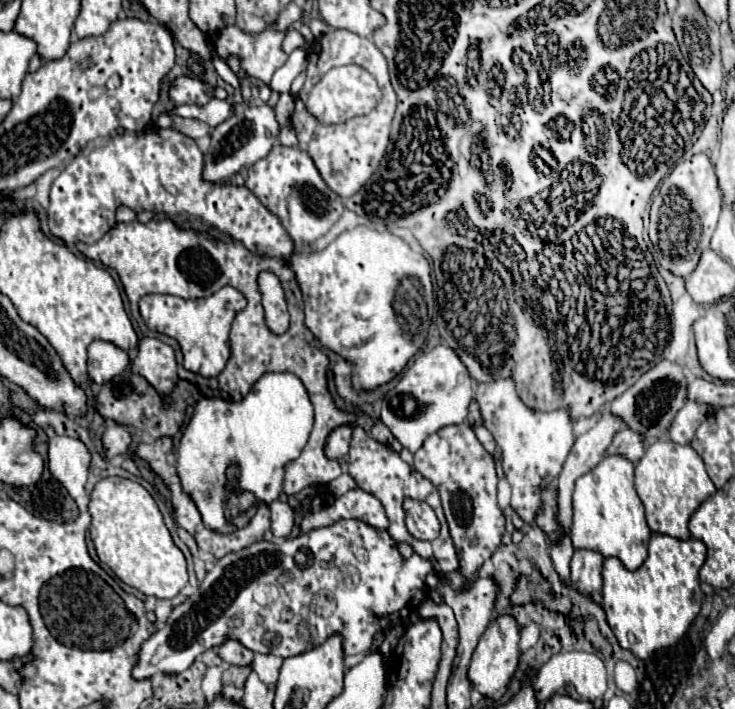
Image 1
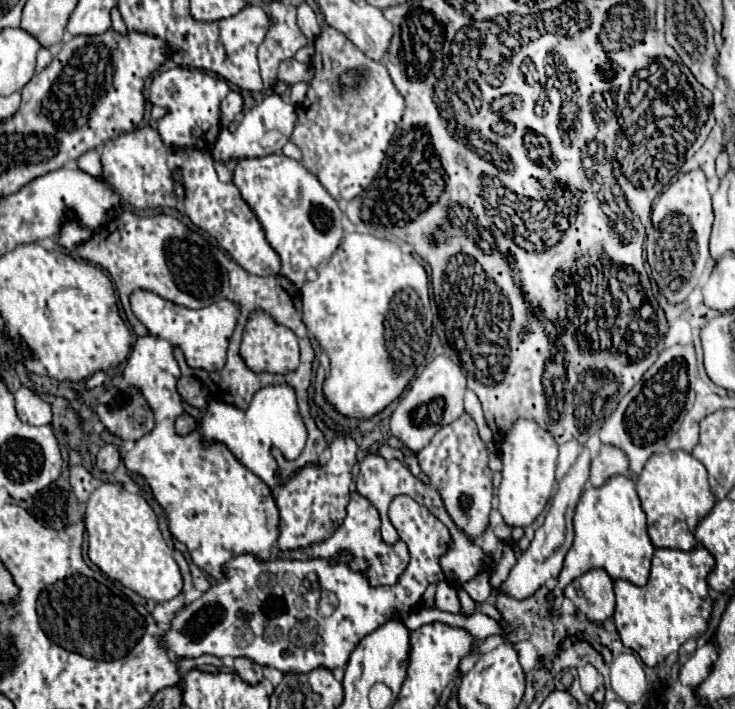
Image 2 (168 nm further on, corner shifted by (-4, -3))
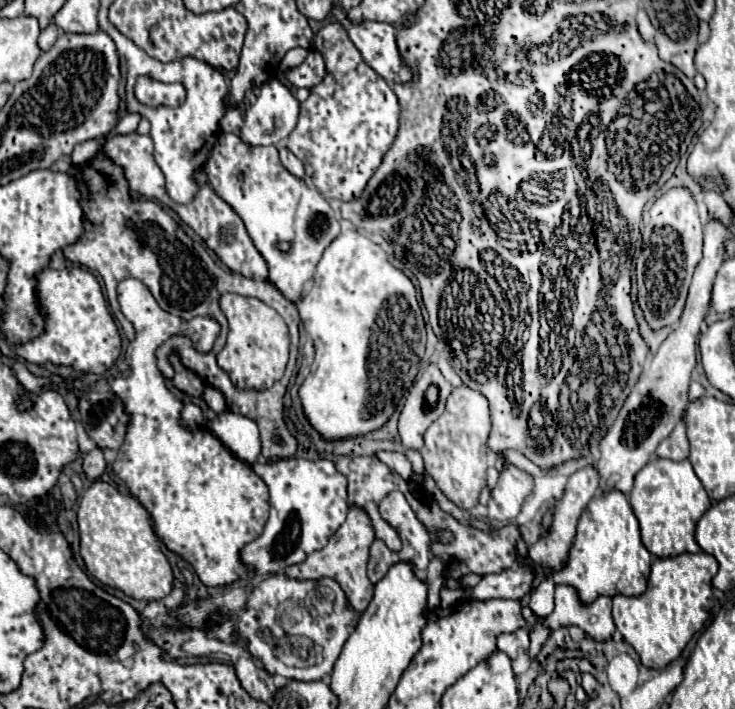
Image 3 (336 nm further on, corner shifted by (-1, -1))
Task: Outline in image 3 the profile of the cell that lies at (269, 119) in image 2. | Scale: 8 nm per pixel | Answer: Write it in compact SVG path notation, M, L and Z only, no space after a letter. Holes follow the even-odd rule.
M278 79L266 81L260 89L256 103L244 115L240 137L250 145L272 145L288 137L296 127L300 103L294 93ZM280 117L284 127L272 131L272 119Z

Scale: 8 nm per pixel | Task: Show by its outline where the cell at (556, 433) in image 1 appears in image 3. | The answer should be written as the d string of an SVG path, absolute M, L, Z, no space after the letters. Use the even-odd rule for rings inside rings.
M510 465L500 473L496 487L490 493L488 501L488 519L490 521L512 521L522 509L524 499L532 493L534 481L528 473Z

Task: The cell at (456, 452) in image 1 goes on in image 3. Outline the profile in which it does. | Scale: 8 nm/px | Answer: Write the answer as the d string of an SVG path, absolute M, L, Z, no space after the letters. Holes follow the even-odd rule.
M466 385L454 387L446 399L444 413L424 433L424 467L436 481L438 489L458 507L472 509L478 503L478 495L486 487L488 467L488 441L491 430L489 403L486 397Z

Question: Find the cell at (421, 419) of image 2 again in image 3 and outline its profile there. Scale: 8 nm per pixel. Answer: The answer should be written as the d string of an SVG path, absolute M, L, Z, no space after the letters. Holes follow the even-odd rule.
M430 365L414 379L414 385L408 391L408 397L404 401L404 407L402 407L402 413L398 419L398 433L400 433L402 445L406 449L414 449L414 451L422 449L424 433L430 427L430 423L442 415L450 389L452 389L452 385L442 377L442 373L436 365ZM432 383L438 385L438 389L440 389L440 397L438 397L436 405L430 405L424 397L424 391Z

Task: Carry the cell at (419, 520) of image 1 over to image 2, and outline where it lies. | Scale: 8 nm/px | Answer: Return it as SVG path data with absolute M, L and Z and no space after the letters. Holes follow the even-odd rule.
M409 495L393 499L389 519L411 553L407 571L393 587L371 587L363 571L349 567L351 555L347 551L339 551L335 563L331 559L297 561L283 557L261 561L253 553L243 553L225 563L225 579L211 585L203 597L185 605L175 615L161 639L161 647L177 659L195 659L201 655L249 657L259 665L277 667L283 673L345 665L363 637L393 619L397 611L405 611L407 617L413 605L423 599L427 585L445 579L439 557L451 543L447 527Z

